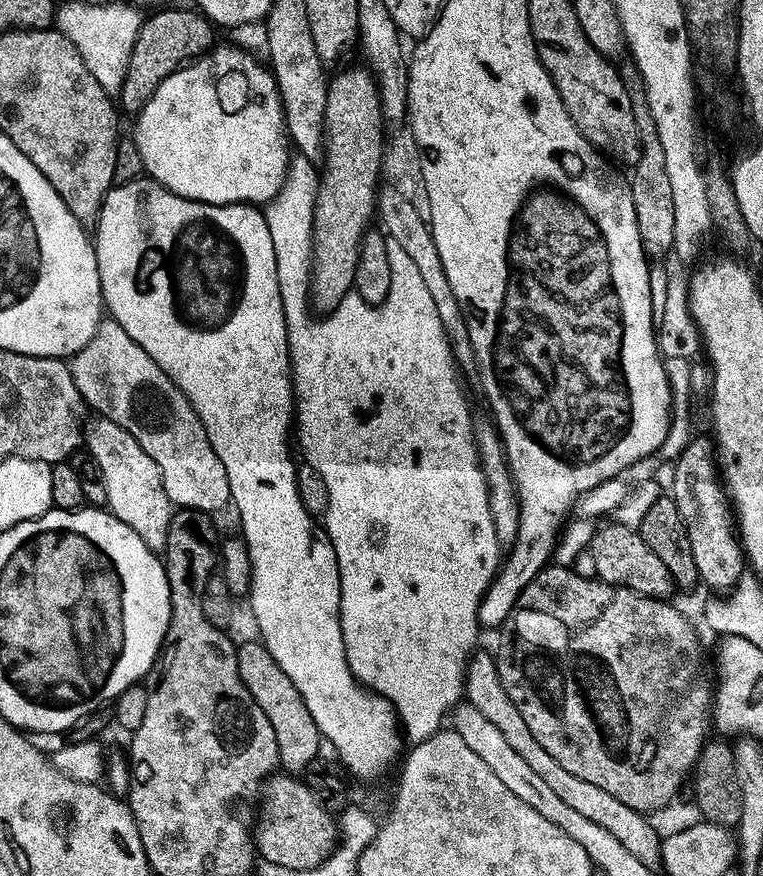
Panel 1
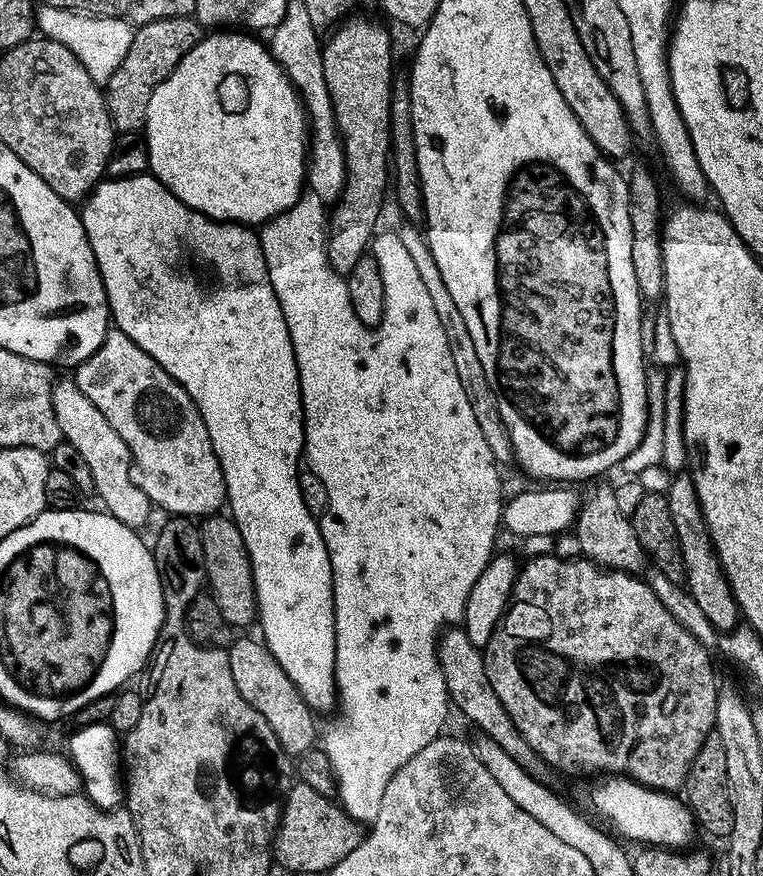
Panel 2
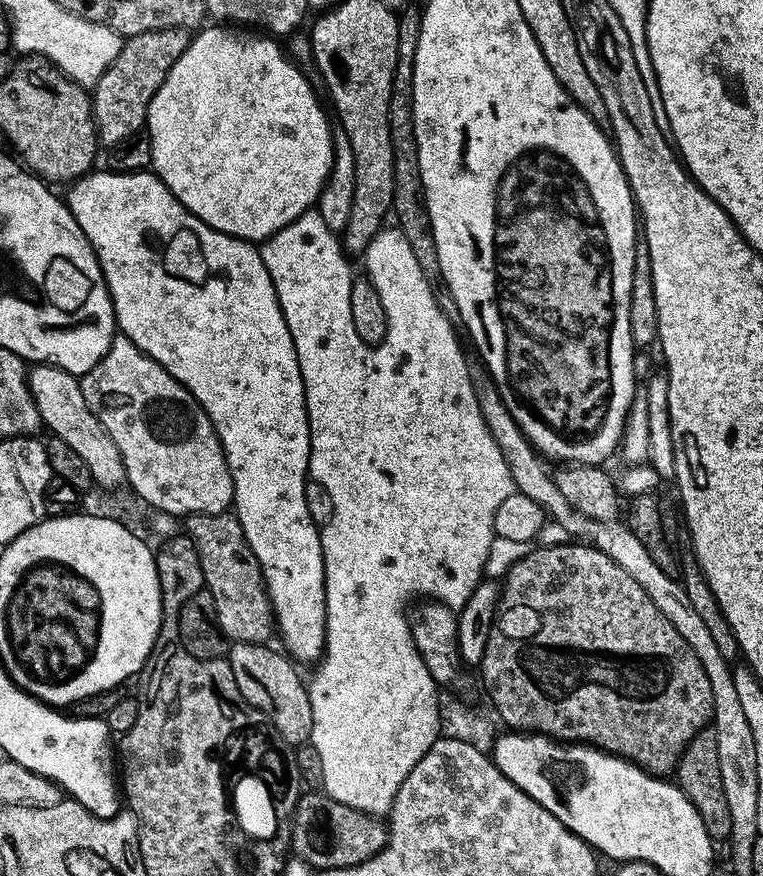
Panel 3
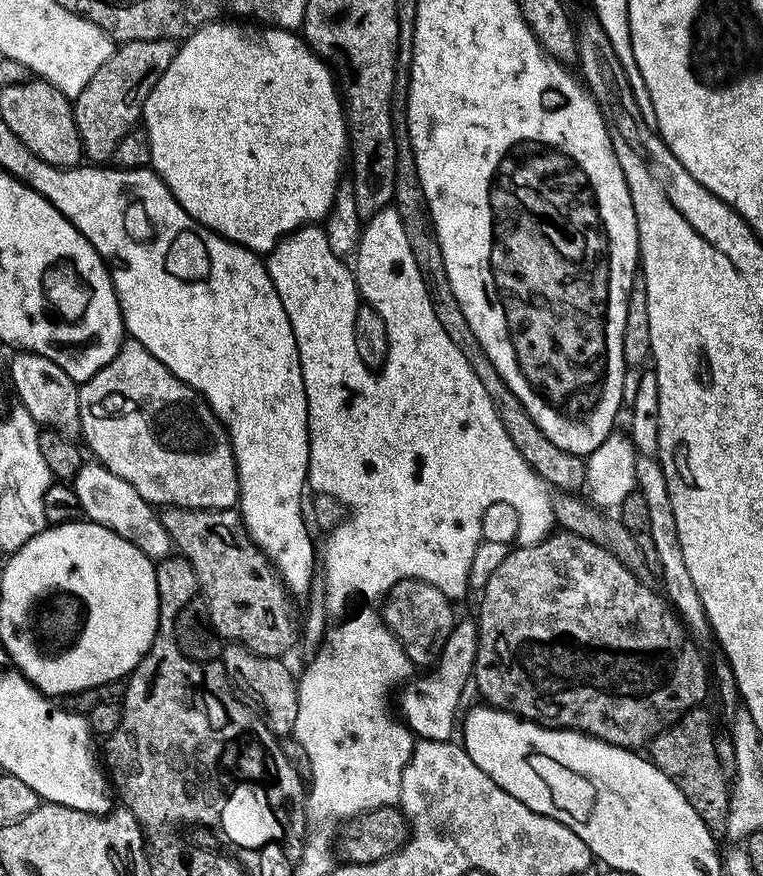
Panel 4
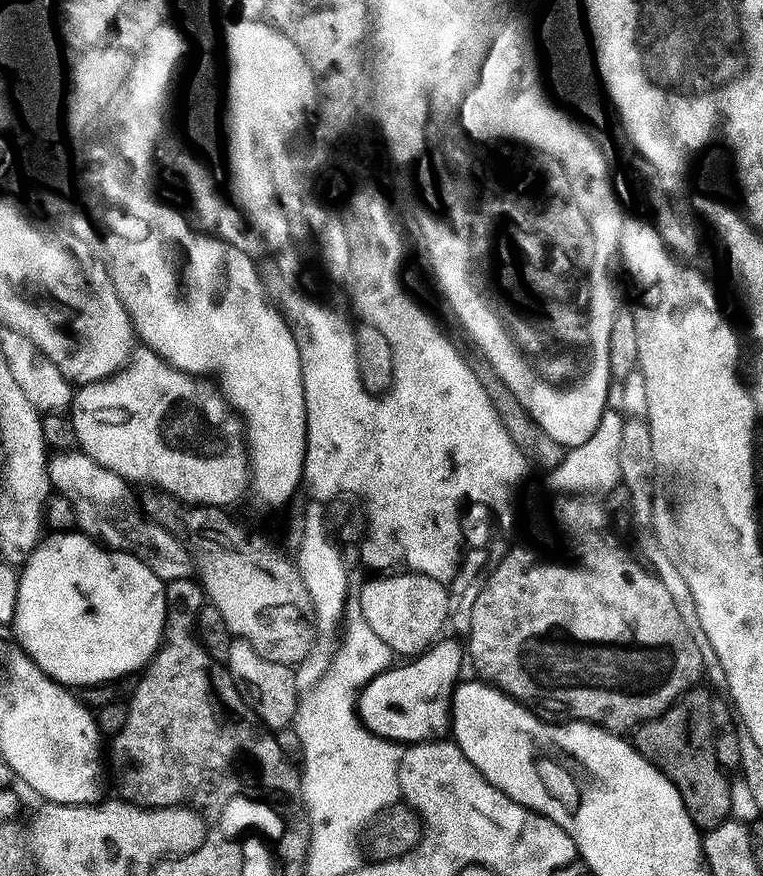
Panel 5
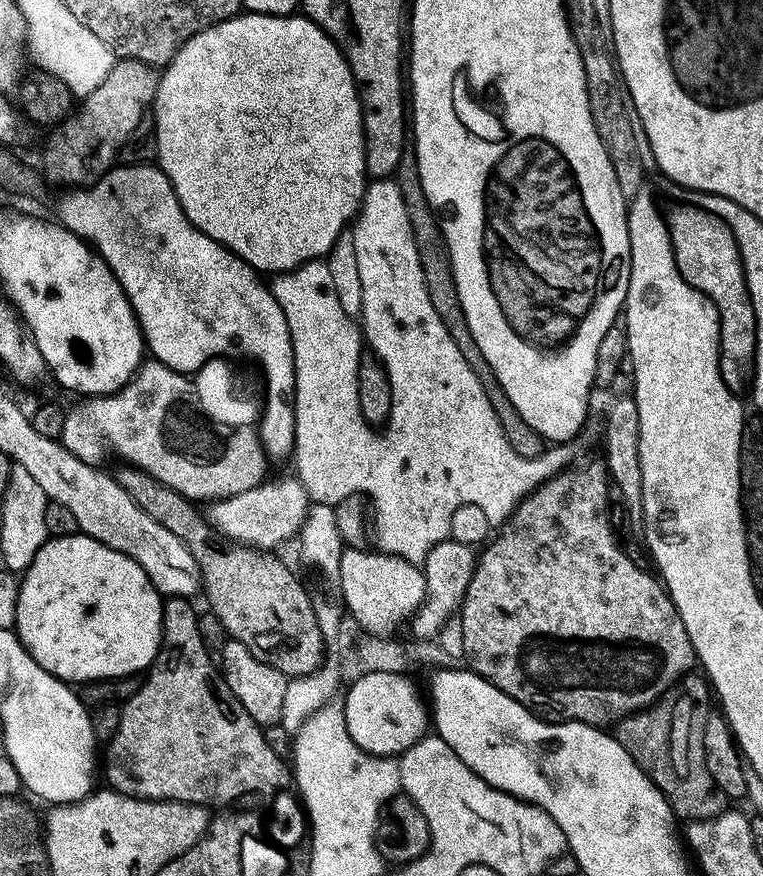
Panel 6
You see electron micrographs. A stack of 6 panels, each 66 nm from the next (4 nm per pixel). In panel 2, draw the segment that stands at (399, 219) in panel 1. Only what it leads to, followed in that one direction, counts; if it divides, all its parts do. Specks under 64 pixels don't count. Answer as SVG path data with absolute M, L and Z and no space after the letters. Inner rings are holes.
M404 222L399 225L398 231L402 238L402 246L406 246L406 250L410 253L410 258L414 261L414 266L421 275L422 282L425 283L426 290L430 293L430 300L437 311L438 320L442 324L442 330L446 333L446 340L450 345L451 358L454 360L454 366L457 367L458 378L461 379L462 388L466 393L466 398L473 407L474 418L481 427L482 436L486 440L486 444L490 447L490 452L494 454L497 465L504 464L513 465L515 463L515 452L513 450L513 442L506 430L505 423L502 422L501 411L498 408L497 395L494 394L493 388L490 386L486 370L479 361L478 352L475 349L474 340L470 338L470 330L467 329L466 322L463 321L462 314L459 313L454 303L454 298L450 292L446 290L446 284L442 281L442 274L438 269L438 262L434 261L434 254L430 250L425 233L420 232L415 223Z

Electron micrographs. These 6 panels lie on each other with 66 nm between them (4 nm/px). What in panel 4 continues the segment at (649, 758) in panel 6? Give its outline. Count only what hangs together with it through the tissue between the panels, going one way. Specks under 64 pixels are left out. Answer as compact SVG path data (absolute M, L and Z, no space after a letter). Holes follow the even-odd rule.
M701 706L687 712L682 719L677 720L671 728L665 728L650 745L650 759L657 767L664 769L664 772L681 790L682 794L694 808L702 822L716 838L723 837L728 830L728 812L732 809L732 798L730 795L730 780L724 777L725 765L721 764L716 753L717 737L712 736L712 716L707 712L707 707Z

